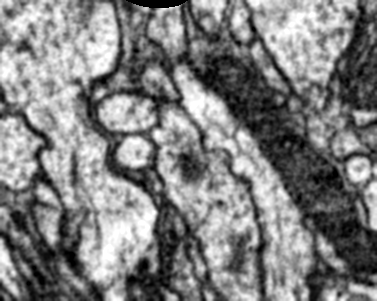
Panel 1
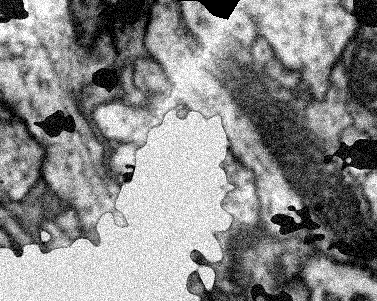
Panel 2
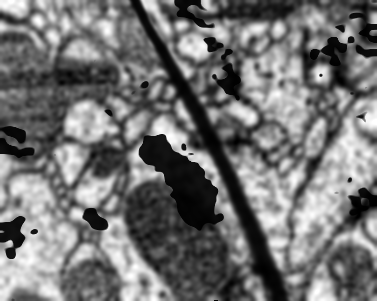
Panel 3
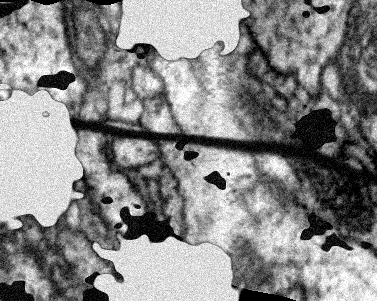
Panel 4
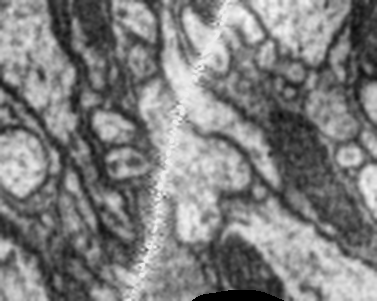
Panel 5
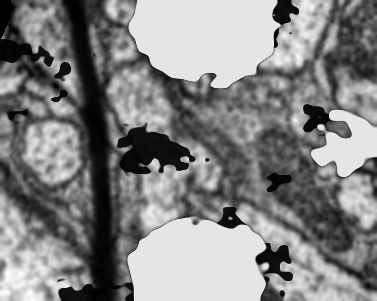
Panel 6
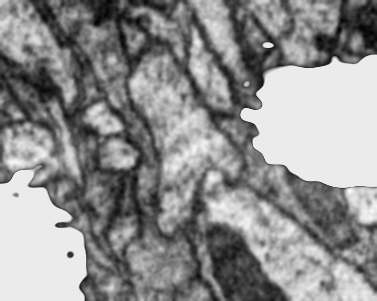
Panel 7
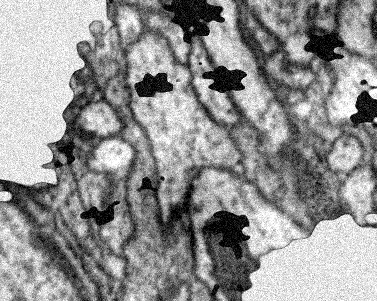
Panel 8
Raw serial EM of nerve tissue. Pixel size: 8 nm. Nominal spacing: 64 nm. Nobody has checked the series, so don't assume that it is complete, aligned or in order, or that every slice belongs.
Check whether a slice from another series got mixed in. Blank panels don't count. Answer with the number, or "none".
3

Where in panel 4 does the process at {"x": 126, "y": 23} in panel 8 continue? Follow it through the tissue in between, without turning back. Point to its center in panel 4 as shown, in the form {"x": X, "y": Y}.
{"x": 146, "y": 83}

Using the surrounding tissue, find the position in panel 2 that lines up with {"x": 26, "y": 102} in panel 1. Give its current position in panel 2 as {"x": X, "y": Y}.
{"x": 23, "y": 108}

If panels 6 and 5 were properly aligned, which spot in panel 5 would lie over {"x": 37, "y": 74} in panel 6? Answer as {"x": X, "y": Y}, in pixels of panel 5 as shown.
{"x": 5, "y": 85}

